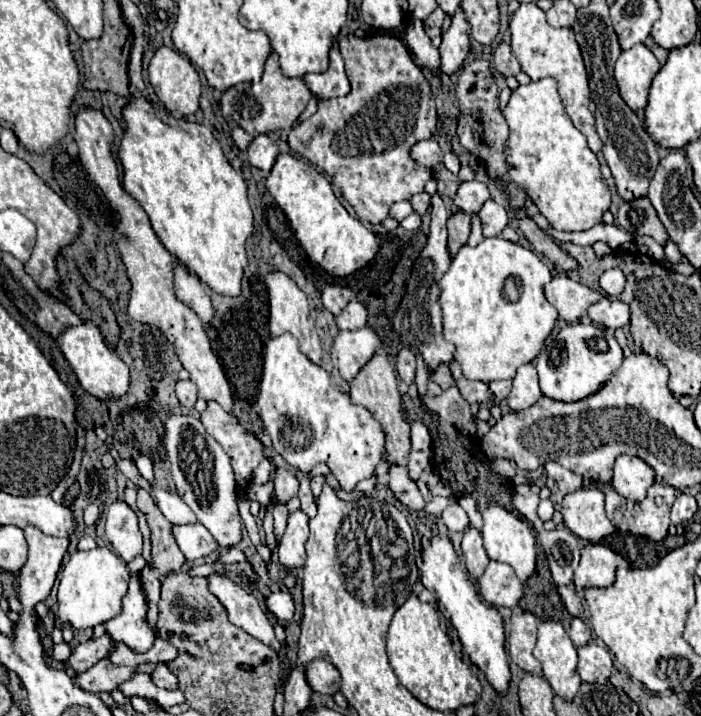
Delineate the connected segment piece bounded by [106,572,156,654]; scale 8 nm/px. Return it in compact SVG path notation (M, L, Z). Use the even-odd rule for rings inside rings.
M140 572L130 576L128 592L122 598L122 612L106 622L106 632L124 642L132 652L144 654L154 646L156 630L148 624L148 598L140 584Z

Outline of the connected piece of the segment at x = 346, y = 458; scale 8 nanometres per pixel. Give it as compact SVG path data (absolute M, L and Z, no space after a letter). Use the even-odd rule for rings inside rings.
M288 334L270 338L266 342L264 370L256 408L264 422L264 428L272 436L276 452L280 452L286 462L292 464L292 468L308 474L308 470L312 470L316 464L326 464L346 492L352 492L358 482L370 478L384 456L382 426L364 406L352 404L350 396L338 390L338 386L332 384L328 372L322 366L312 364L298 350L298 340ZM284 418L300 418L298 422L306 422L306 426L312 428L312 440L304 454L286 452L280 438Z

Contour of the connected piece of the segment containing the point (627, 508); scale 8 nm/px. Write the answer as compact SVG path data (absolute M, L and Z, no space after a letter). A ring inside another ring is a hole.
M610 484L604 486L604 494L606 494L606 514L610 518L610 522L622 530L622 532L630 532L634 536L646 536L652 540L664 540L668 536L668 526L670 526L670 508L674 504L674 500L678 498L678 490L672 486L662 486L662 484L654 484L648 490L648 496L642 502L630 502L624 496L620 496Z

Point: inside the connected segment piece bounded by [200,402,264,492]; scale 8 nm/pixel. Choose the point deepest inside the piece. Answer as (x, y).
(244, 448)

